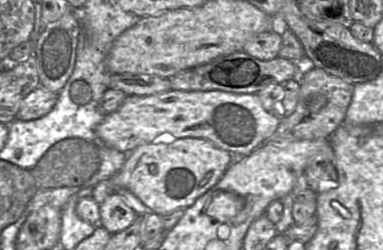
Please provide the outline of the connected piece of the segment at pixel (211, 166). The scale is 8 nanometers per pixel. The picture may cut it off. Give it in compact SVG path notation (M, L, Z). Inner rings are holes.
M200 138L167 139L144 144L127 155L122 168L111 178L93 187L92 198L101 205L120 188L132 192L151 212L158 215L186 209L213 188L235 157L211 142Z

